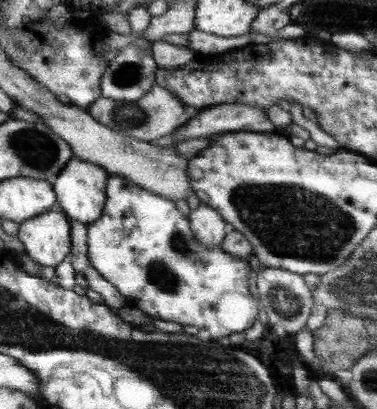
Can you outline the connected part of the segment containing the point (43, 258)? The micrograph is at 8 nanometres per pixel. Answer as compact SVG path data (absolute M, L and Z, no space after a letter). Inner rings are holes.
M57 204L45 214L19 224L18 238L24 245L25 254L41 266L55 268L72 254L72 224Z

